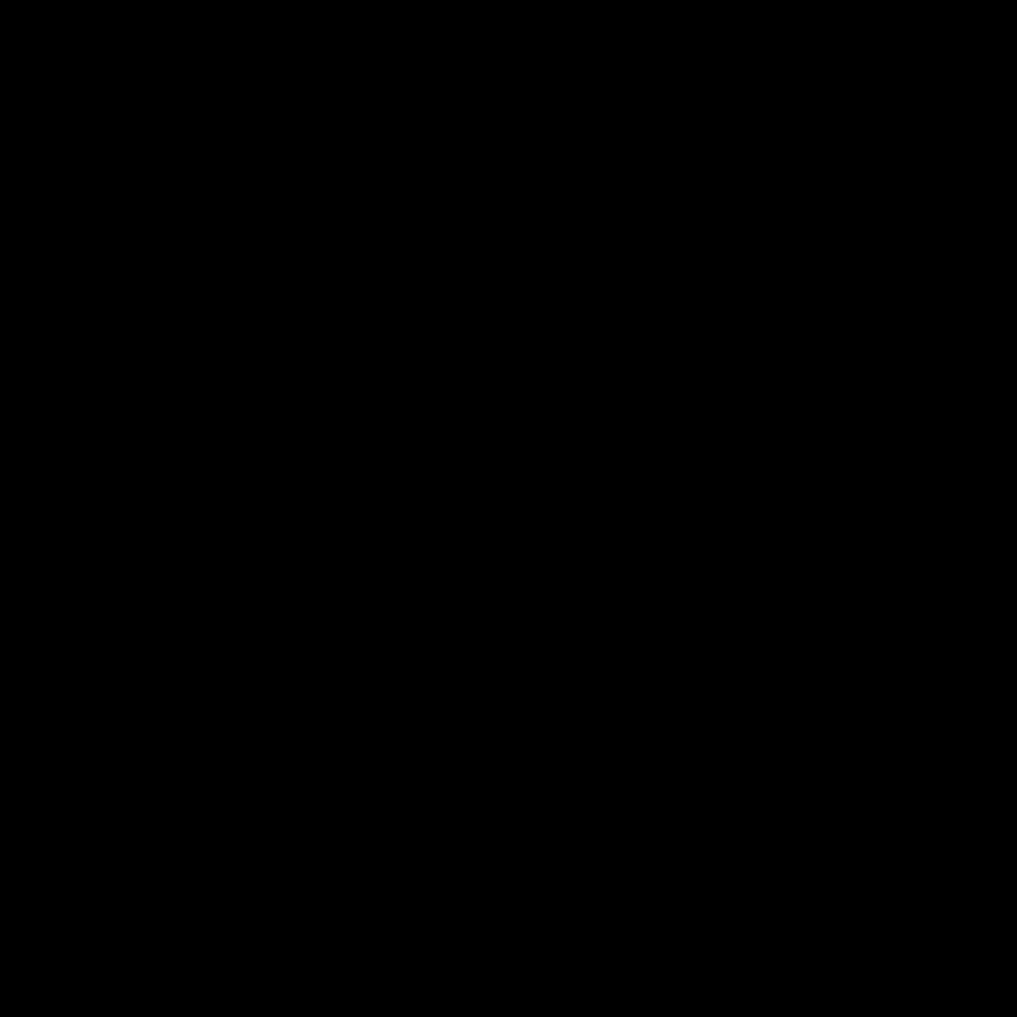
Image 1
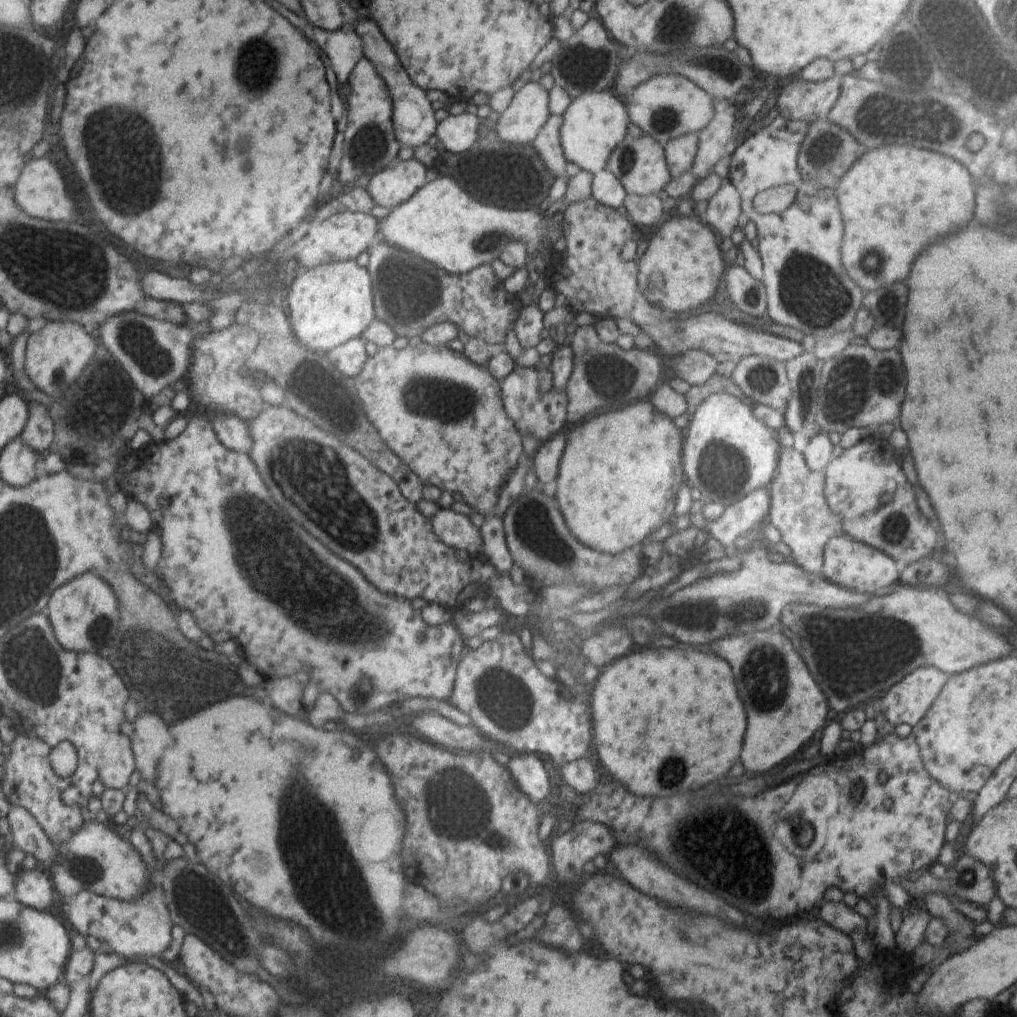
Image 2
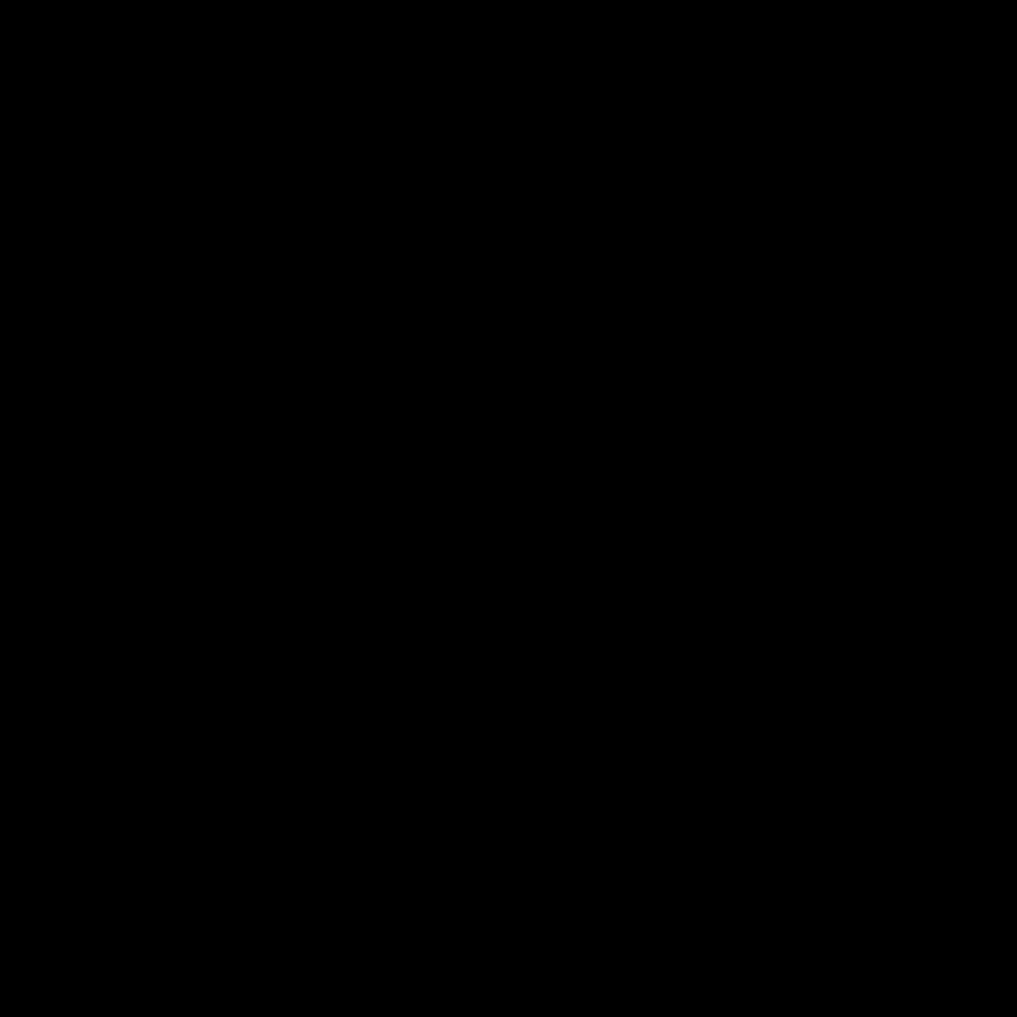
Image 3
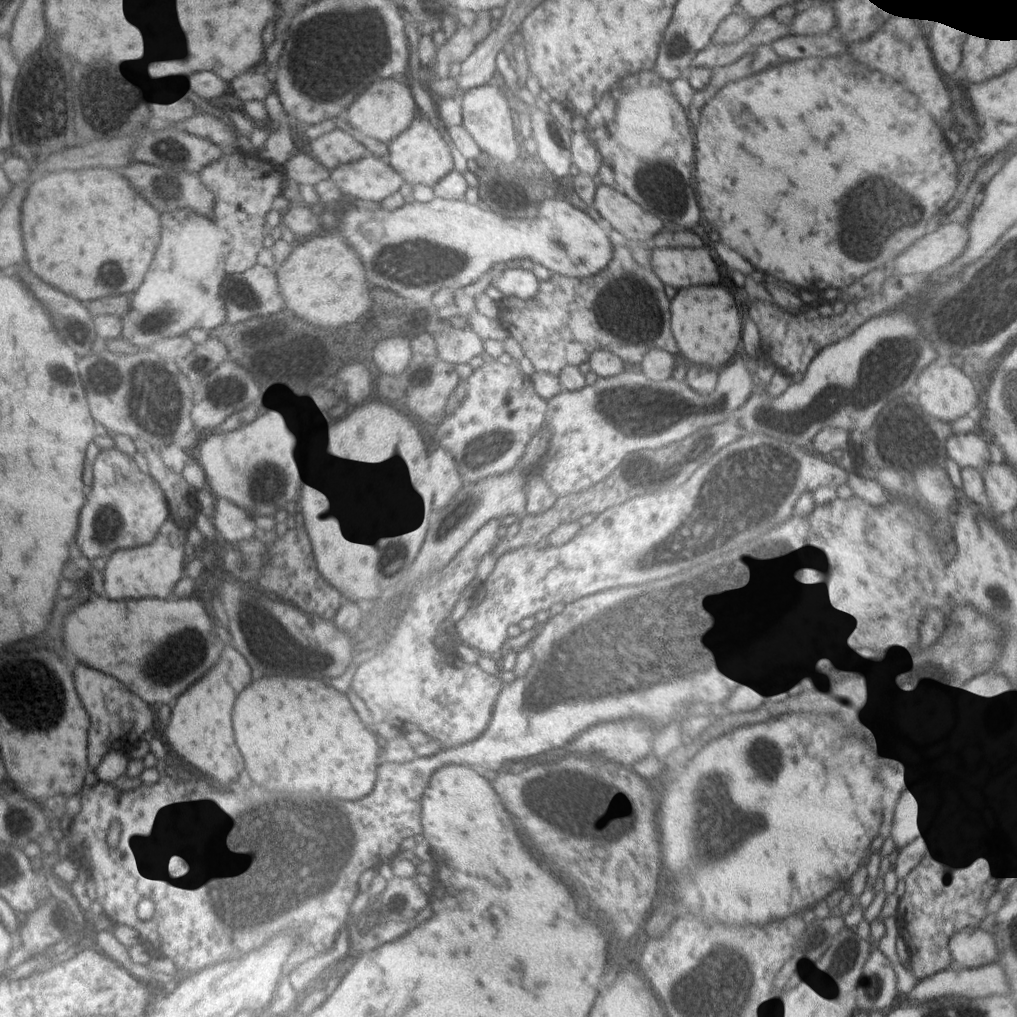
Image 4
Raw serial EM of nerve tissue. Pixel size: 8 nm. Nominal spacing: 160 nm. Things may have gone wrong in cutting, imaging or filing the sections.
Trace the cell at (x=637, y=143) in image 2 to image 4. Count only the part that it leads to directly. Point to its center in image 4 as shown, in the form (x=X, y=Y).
(x=372, y=180)

